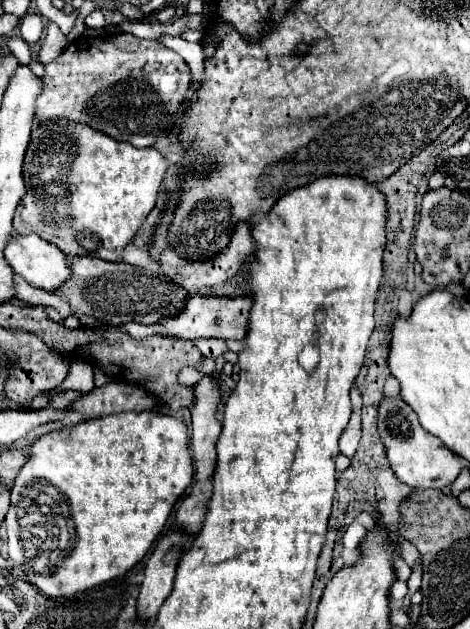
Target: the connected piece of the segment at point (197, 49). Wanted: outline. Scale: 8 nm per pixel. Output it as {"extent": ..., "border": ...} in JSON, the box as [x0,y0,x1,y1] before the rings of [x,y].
{"extent":[161,36,203,86],"border":[[[165,36],[161,38],[161,44],[165,44],[167,48],[175,50],[179,56],[183,56],[183,60],[189,64],[191,68],[191,74],[193,74],[193,86],[197,82],[201,82],[203,78],[203,48],[201,44],[193,44],[193,42],[187,42],[183,38],[173,38],[173,36]]]}

